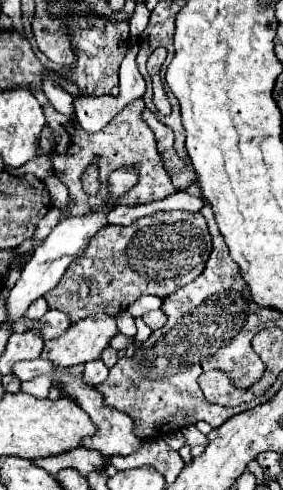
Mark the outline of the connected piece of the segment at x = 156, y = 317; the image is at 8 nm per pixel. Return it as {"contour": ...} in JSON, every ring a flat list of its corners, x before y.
{"contour":[[157,309,157,311,149,311,147,315,143,315,143,319,145,319,145,323,155,331,155,329,161,329,163,325,165,325,165,321,167,321,167,317,165,317,165,311,161,311,161,309]]}

